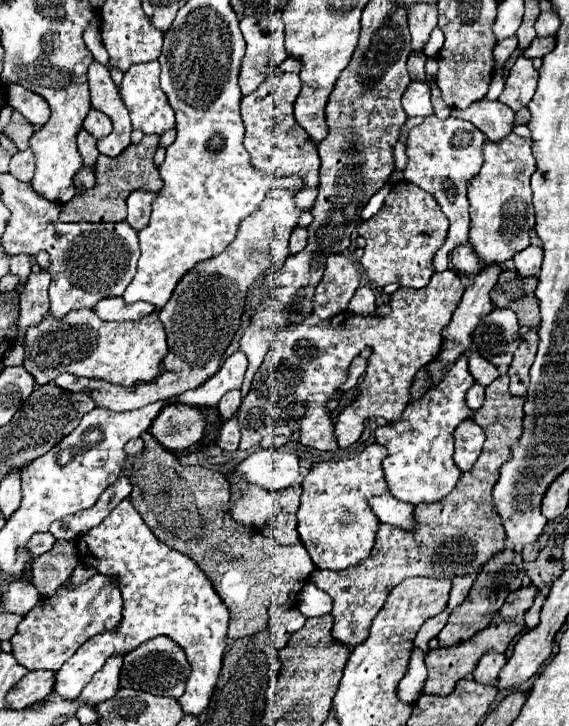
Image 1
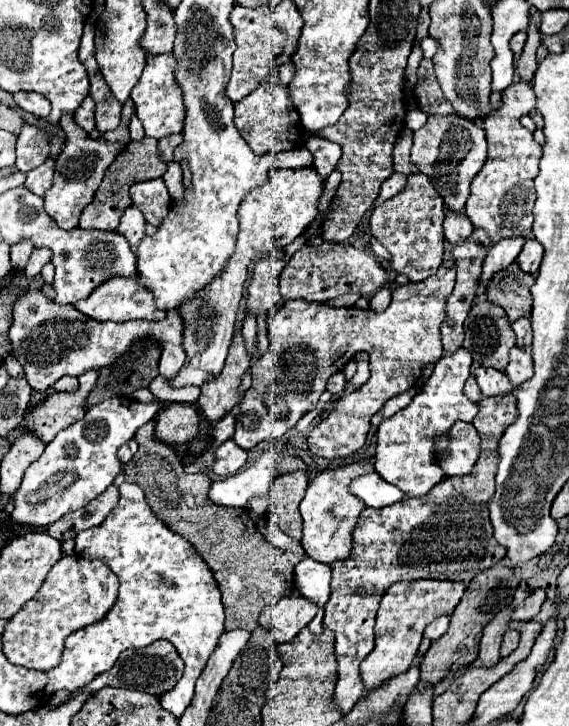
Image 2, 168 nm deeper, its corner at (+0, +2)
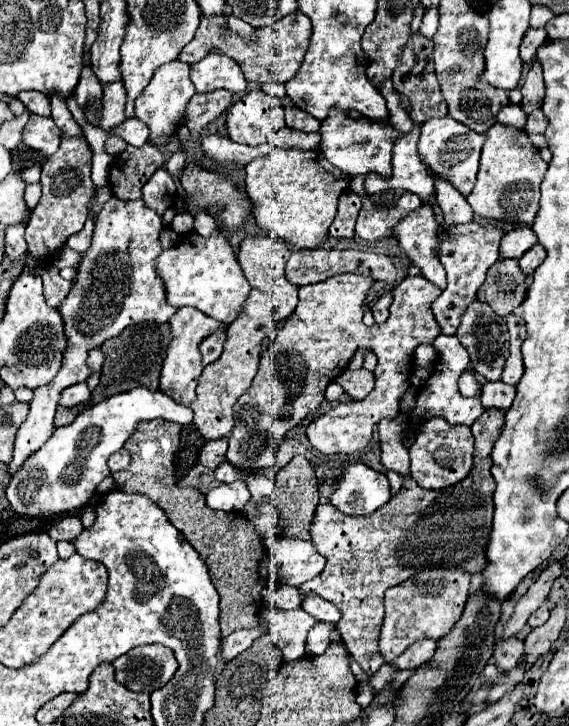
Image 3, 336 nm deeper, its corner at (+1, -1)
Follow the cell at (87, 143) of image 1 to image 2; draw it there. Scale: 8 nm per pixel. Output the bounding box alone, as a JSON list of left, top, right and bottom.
[75,96,95,132]

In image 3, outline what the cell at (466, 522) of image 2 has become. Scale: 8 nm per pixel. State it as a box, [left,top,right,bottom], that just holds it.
[300,409,504,675]

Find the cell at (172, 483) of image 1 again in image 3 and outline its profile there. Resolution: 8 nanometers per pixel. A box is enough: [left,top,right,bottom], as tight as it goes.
[112,419,278,635]

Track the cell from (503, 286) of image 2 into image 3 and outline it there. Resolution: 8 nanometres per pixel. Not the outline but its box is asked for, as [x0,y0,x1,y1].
[478,259,526,317]

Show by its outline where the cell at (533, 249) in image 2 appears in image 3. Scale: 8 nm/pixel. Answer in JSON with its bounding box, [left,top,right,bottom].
[520,245,546,275]

